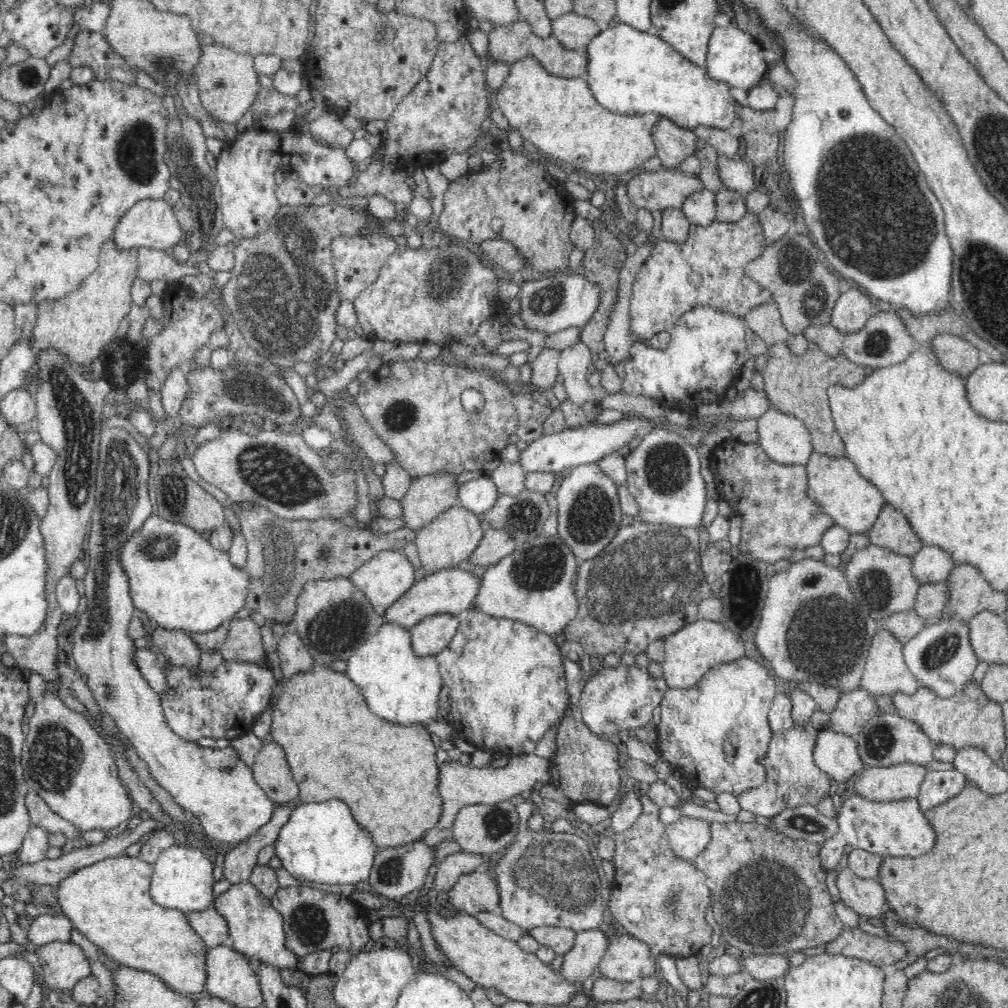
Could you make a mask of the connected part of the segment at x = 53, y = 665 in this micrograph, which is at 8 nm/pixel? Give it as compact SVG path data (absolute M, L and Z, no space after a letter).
M46 586L49 612L45 624L32 636L18 635L4 636L7 650L15 658L16 667L30 669L40 673L46 680L58 681L57 671L58 654L58 627L64 612L60 609L55 594L50 594L50 586Z

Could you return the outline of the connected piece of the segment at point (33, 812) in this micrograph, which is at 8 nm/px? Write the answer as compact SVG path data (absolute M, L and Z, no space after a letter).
M28 790L25 805L32 825L42 827L48 833L62 832L68 839L80 837L78 828L59 817L58 813L55 813L35 790Z

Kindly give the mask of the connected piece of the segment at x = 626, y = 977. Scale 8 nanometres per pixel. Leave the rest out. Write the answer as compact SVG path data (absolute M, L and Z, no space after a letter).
M612 934L598 967L602 977L626 983L641 982L656 974L650 947L628 934Z

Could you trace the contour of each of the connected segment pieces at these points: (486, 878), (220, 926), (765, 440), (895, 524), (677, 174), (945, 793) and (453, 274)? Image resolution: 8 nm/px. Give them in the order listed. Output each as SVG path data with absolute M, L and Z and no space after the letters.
M485 869L462 875L447 894L449 903L458 912L473 916L481 912L499 912L500 893L496 877Z
M214 907L186 913L186 917L192 929L204 940L208 949L224 944L224 940L229 937L228 923Z
M774 408L757 418L758 442L768 459L783 465L806 465L813 453L811 436L802 419Z
M890 505L883 508L875 526L866 535L871 545L882 546L908 557L914 557L924 546L907 517Z
M661 168L652 173L640 173L626 183L626 191L628 191L632 204L638 209L647 208L649 211L663 211L674 206L680 209L690 194L702 189L704 189L704 185L698 176L687 175L678 169L667 170L666 168Z
M954 769L944 770L944 772L930 770L926 773L926 778L916 796L920 810L926 812L926 810L958 796L967 783L966 775Z
M446 244L433 249L425 249L422 246L417 249L394 247L380 269L376 282L353 300L358 315L357 329L369 338L389 342L408 341L420 344L435 342L447 346L452 342L451 333L475 334L480 324L486 318L492 317L494 310L502 308L502 303L498 299L498 282L500 282L498 278L508 278L508 276L494 274L482 257L456 244L453 246Z

